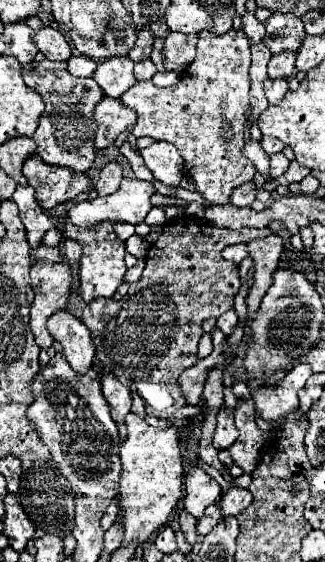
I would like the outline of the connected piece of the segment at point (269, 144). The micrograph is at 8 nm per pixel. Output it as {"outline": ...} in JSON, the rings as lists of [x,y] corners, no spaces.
{"outline":[[[262,136],[260,144],[262,144],[262,148],[266,150],[266,154],[274,154],[274,152],[282,152],[282,148],[284,148],[284,144],[282,144],[280,140],[276,140],[276,138],[270,138],[270,136]]]}

